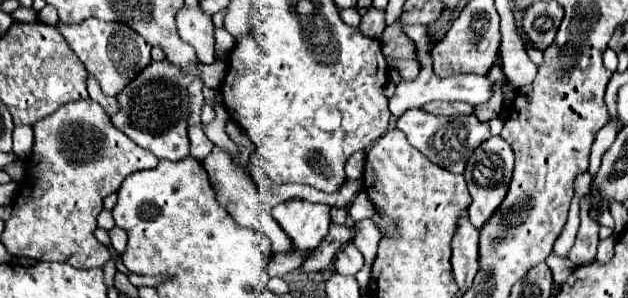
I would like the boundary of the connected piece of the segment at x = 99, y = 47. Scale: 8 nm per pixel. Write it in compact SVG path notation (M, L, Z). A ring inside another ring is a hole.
M85 19L73 25L57 21L55 27L73 47L73 53L83 61L87 73L95 77L95 81L101 85L101 91L109 97L121 93L121 89L125 89L125 85L129 85L129 81L133 81L133 77L137 77L137 73L141 73L141 69L151 63L151 45L127 25L107 23L101 19Z

